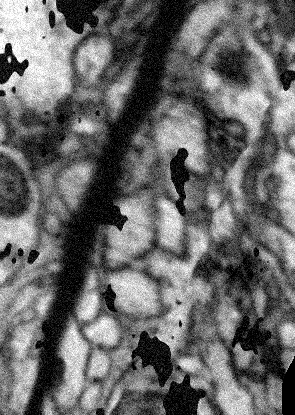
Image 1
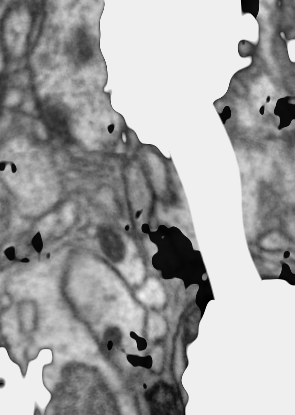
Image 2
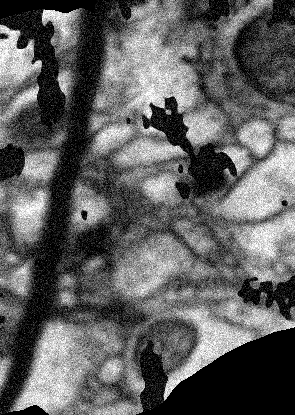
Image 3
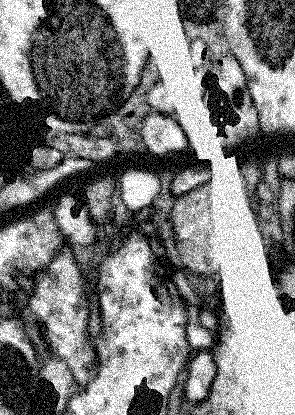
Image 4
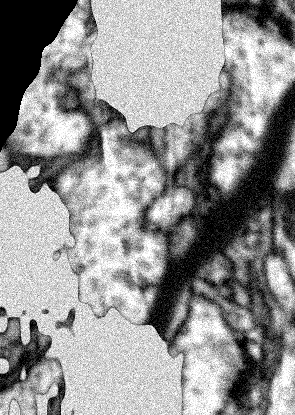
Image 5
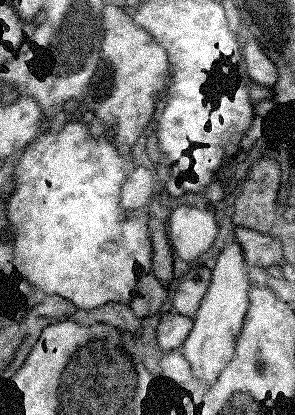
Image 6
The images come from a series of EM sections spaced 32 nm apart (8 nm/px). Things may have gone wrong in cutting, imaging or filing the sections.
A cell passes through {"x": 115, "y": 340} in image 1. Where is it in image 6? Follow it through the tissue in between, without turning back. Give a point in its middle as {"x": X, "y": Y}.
{"x": 174, "y": 330}

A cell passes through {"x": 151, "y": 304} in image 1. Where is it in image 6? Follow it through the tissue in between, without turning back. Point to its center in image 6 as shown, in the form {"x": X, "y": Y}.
{"x": 150, "y": 295}

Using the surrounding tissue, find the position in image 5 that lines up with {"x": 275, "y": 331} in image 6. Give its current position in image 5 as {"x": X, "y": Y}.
{"x": 209, "y": 351}

